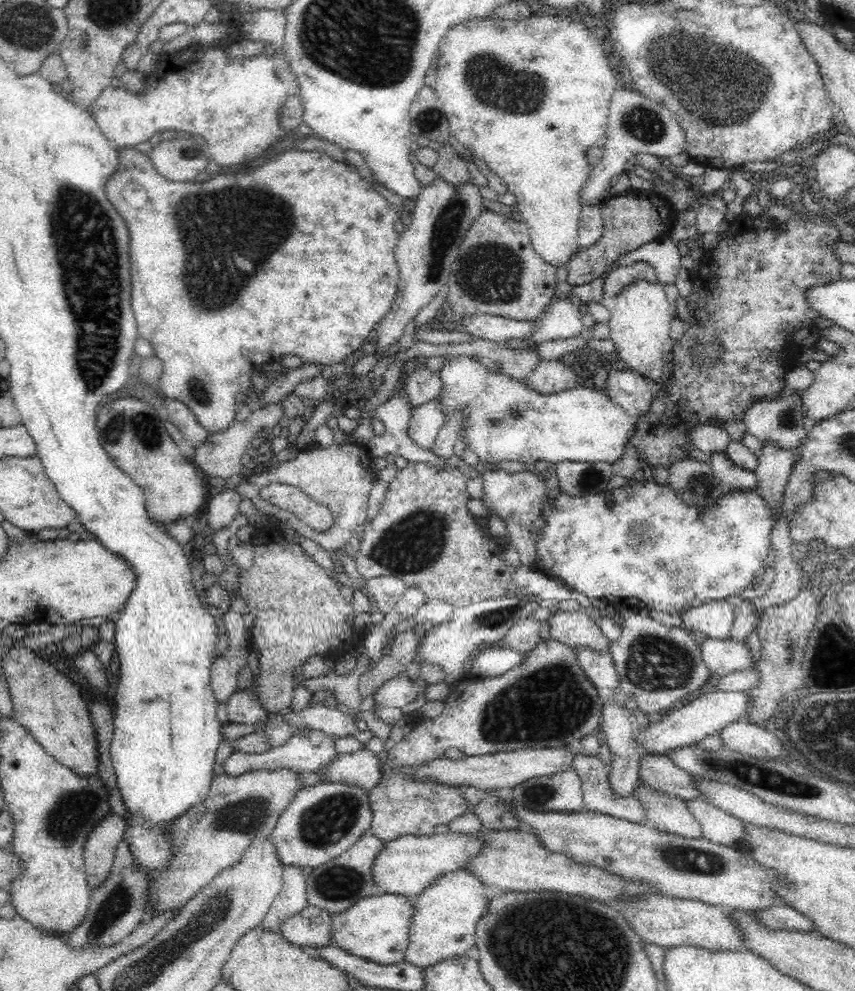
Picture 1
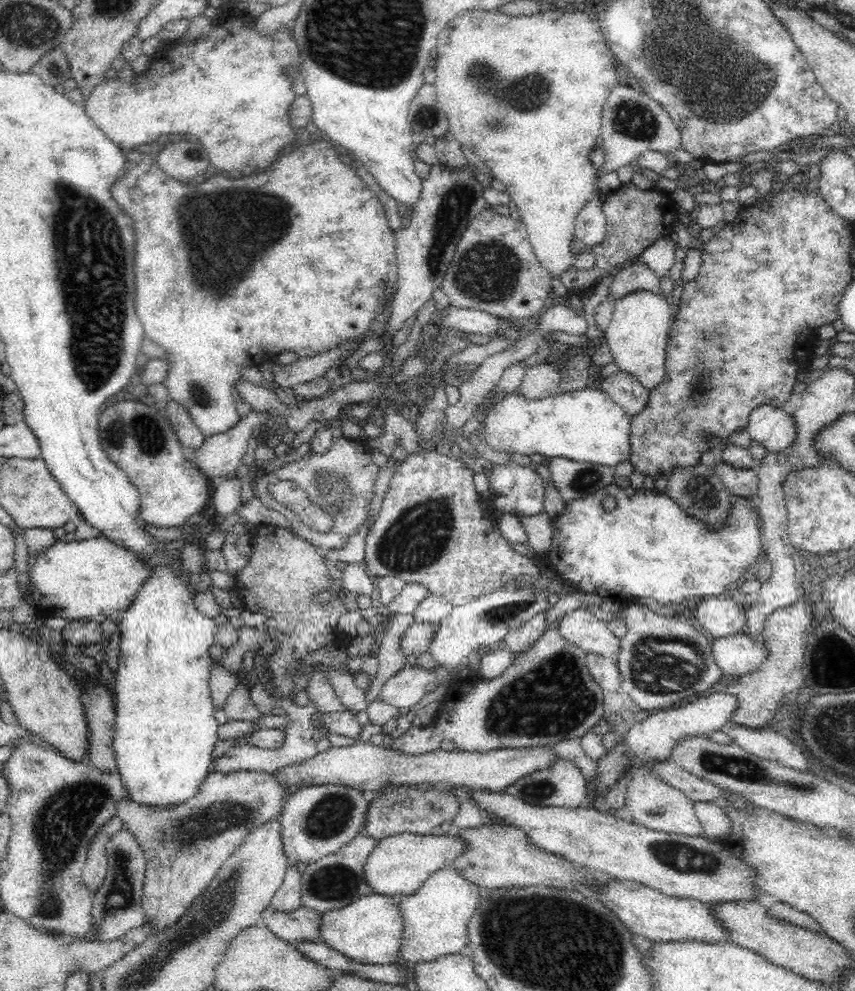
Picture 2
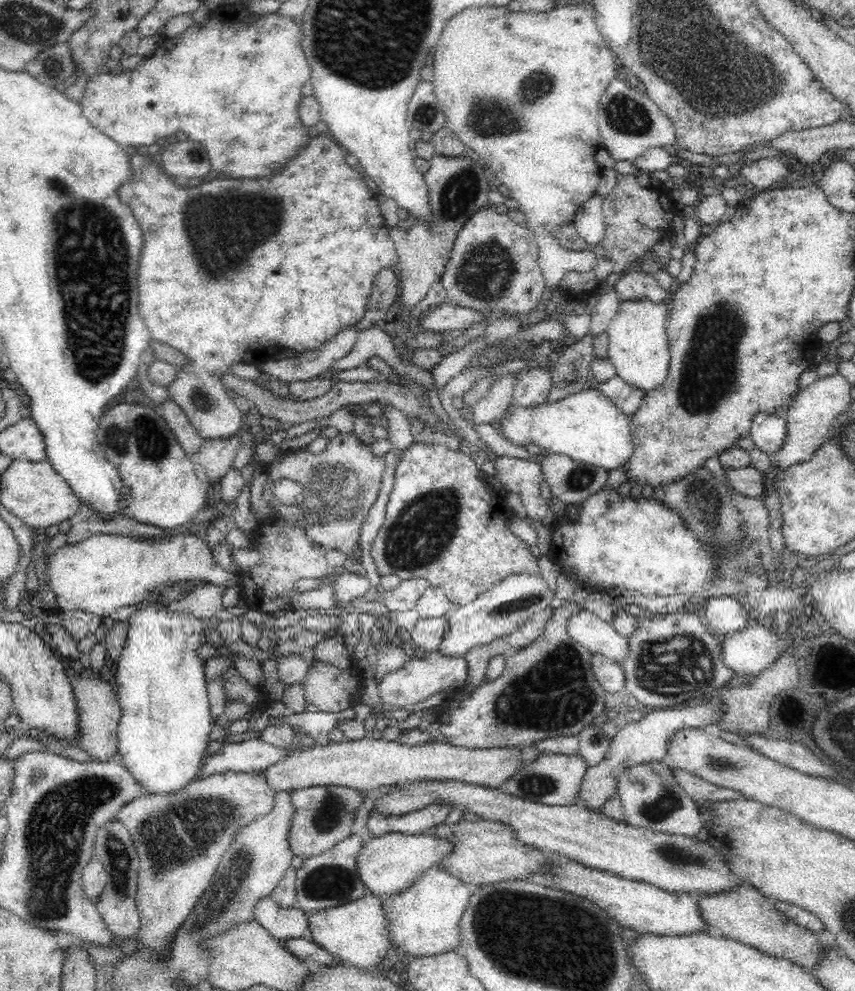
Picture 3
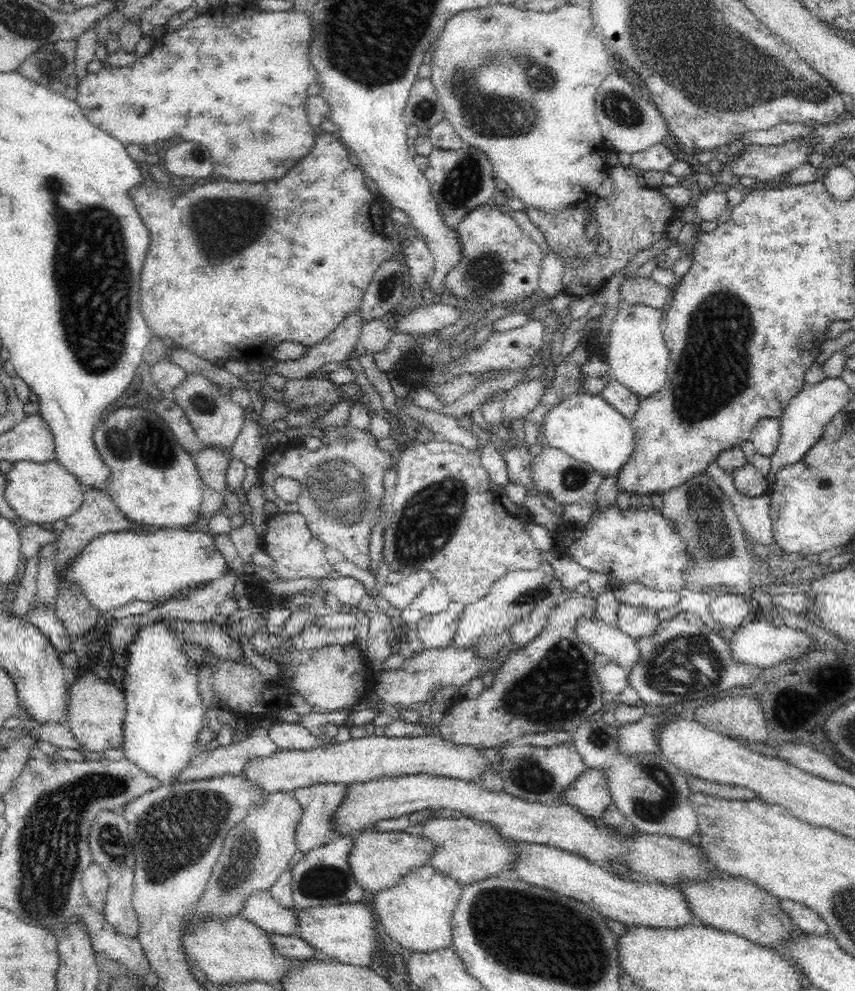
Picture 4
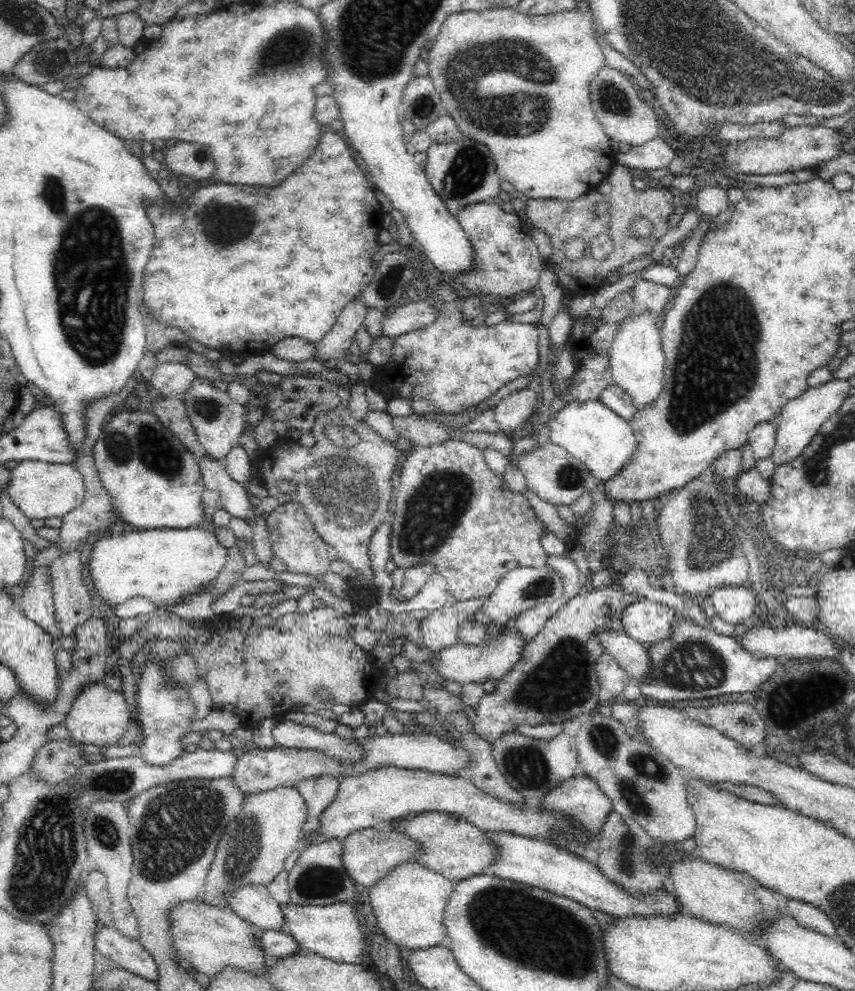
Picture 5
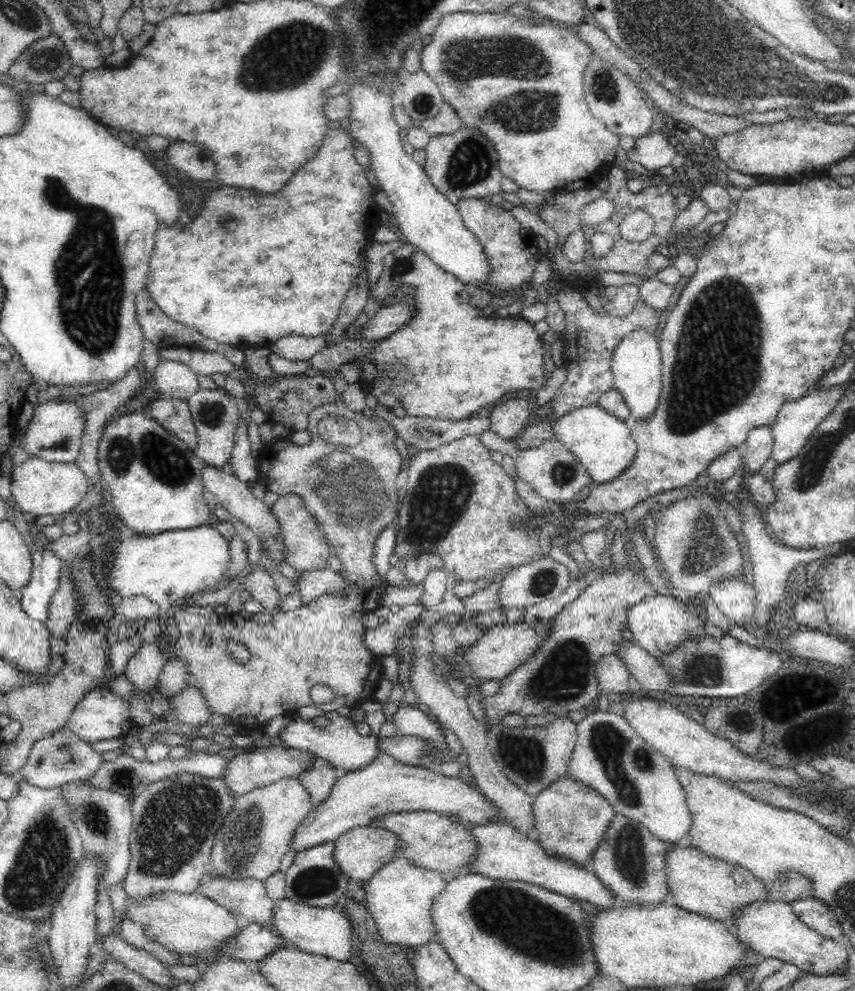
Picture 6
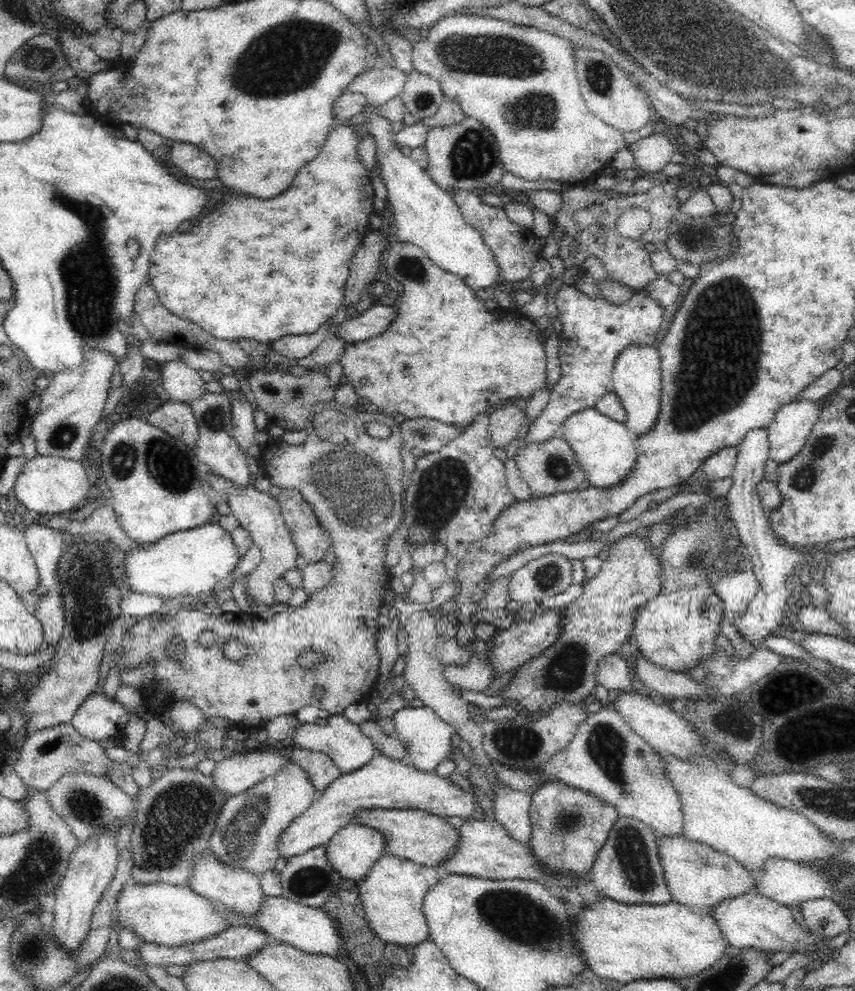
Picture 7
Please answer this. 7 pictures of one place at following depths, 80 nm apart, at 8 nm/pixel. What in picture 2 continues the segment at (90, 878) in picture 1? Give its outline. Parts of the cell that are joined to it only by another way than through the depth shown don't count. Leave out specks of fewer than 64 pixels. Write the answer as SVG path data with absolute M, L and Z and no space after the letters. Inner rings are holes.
M115 814L110 820L106 820L106 824L90 840L82 876L91 894L96 892L97 888L100 888L107 875L108 857L105 851L106 843L122 828L124 828L122 819Z

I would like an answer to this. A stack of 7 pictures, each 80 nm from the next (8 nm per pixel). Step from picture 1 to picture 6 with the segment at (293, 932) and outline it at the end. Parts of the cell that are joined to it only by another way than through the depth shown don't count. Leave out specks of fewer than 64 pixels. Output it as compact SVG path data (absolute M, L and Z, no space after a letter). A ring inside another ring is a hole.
M206 874L201 880L198 890L201 894L209 897L217 904L222 905L234 917L244 917L248 922L262 926L271 926L276 916L275 902L268 896L265 883L254 879L226 879L224 877L210 877Z

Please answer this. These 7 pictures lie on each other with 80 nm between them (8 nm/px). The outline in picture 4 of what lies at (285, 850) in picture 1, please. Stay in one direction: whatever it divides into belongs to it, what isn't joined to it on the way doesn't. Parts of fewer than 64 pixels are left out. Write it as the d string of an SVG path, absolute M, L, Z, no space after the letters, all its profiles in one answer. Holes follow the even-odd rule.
M313 784L295 788L292 793L300 804L300 822L294 830L294 842L300 857L312 849L327 845L336 836L335 814L345 799L347 787L342 784Z

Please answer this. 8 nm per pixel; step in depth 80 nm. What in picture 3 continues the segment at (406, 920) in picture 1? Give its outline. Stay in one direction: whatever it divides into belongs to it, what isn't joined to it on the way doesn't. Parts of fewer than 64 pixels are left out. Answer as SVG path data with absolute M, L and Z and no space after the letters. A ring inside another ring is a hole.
M372 893L344 906L310 913L308 937L332 956L339 958L342 965L371 970L387 958L388 951L394 946L388 925L384 898Z

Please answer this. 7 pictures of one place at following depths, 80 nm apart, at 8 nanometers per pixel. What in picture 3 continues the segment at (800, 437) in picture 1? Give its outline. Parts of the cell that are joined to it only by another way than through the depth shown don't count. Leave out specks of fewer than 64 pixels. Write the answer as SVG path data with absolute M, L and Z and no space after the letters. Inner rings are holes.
M756 412L752 416L749 434L755 446L769 454L777 453L788 436L788 422L784 413Z

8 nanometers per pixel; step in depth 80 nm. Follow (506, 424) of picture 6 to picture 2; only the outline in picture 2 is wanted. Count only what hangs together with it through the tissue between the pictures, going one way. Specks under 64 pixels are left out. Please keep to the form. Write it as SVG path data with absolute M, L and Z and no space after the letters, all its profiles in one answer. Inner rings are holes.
M544 361L528 368L518 389L530 400L540 400L541 397L556 395L561 380L558 366Z

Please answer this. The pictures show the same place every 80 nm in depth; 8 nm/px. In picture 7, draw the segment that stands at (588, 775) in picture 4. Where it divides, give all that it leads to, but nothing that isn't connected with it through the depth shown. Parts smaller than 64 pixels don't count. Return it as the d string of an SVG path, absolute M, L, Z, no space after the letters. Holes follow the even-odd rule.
M556 780L542 785L531 795L531 799L529 812L531 837L528 843L535 858L541 862L543 868L548 872L555 872L556 874L563 872L578 878L588 875L602 844L608 838L612 824L618 816L616 809L601 798L584 790L568 786L563 782L556 782Z

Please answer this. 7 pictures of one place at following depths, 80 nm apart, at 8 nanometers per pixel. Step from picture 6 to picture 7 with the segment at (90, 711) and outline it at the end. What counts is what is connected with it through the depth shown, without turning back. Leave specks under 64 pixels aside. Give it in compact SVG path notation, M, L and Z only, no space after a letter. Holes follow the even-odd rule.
M93 693L76 710L70 724L80 736L93 741L102 738L119 738L126 730L129 714L116 698Z

